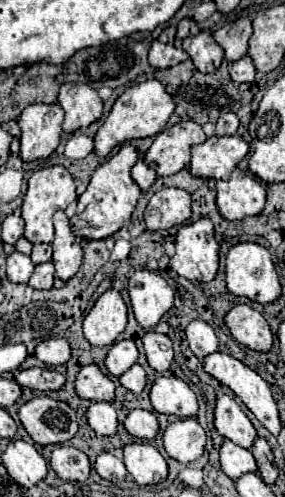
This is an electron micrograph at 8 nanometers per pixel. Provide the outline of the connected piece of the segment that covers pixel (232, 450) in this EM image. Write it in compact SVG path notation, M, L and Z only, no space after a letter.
M224 440L222 448L220 448L220 464L222 464L224 474L228 478L232 478L232 480L238 480L240 476L244 476L248 472L256 472L258 470L252 452L246 450L246 448L236 446L230 440Z

